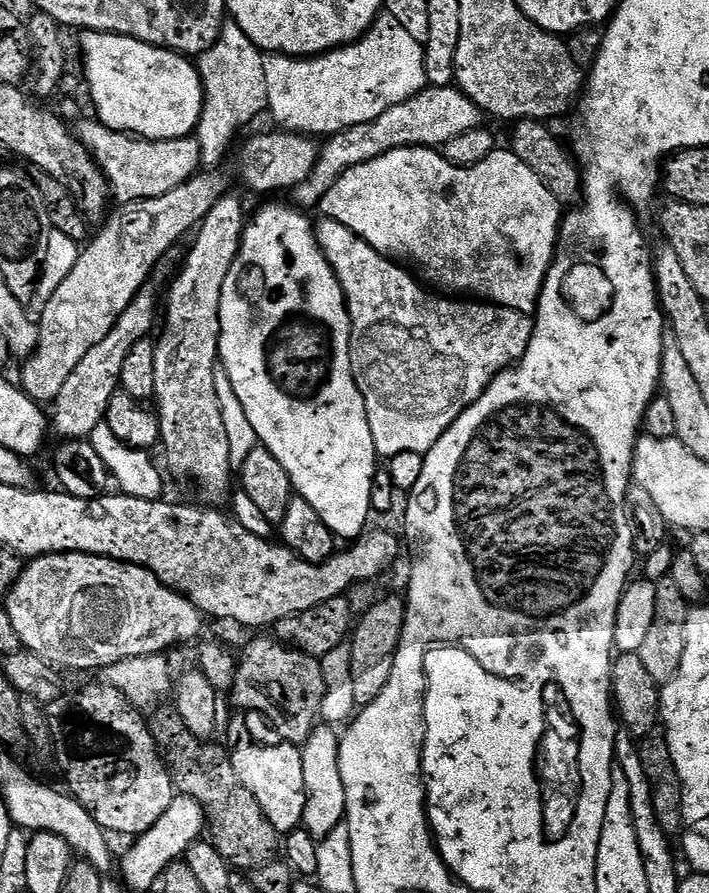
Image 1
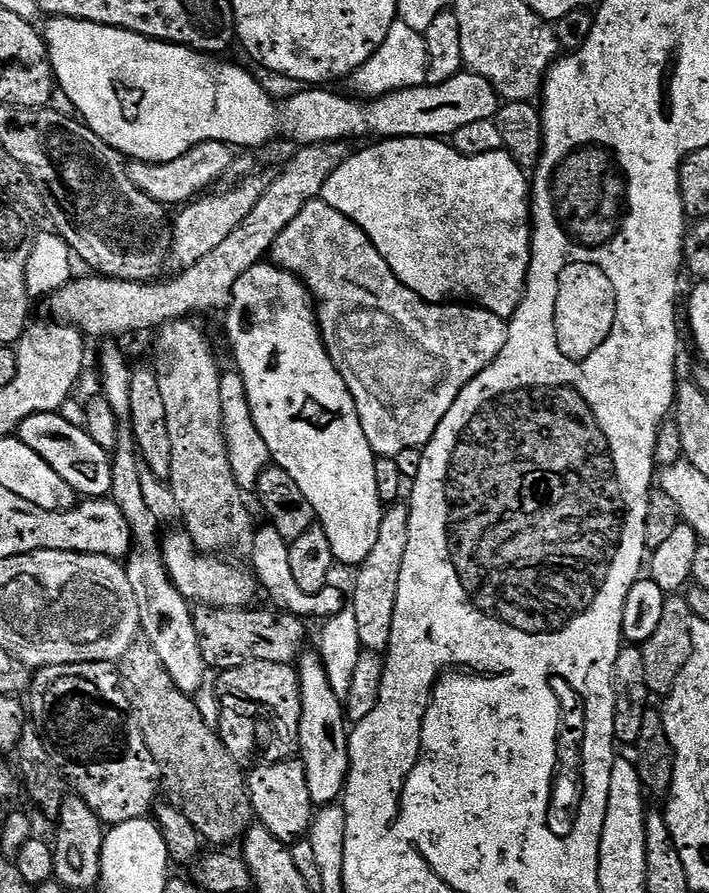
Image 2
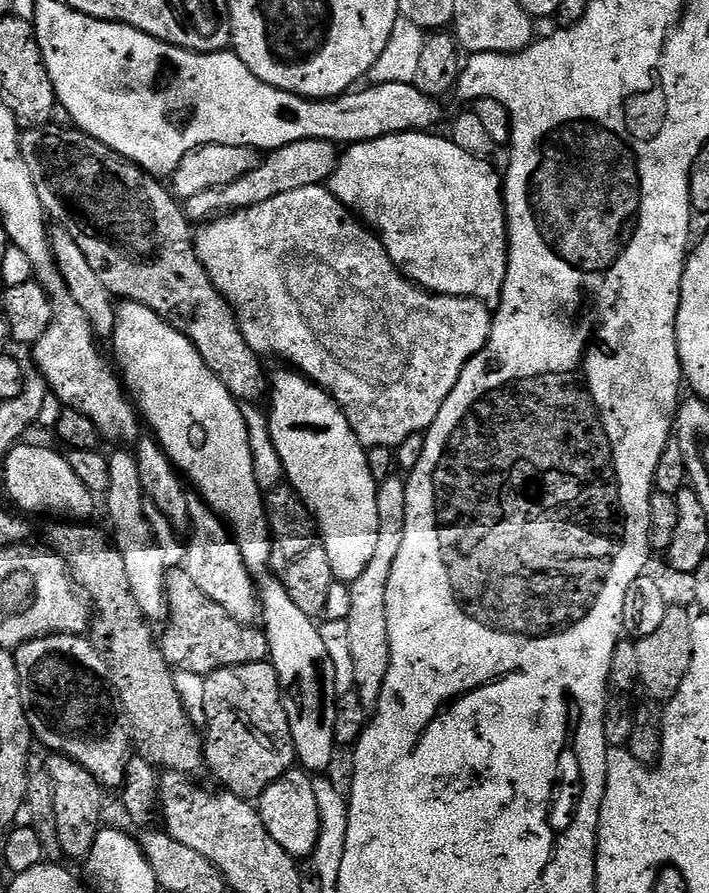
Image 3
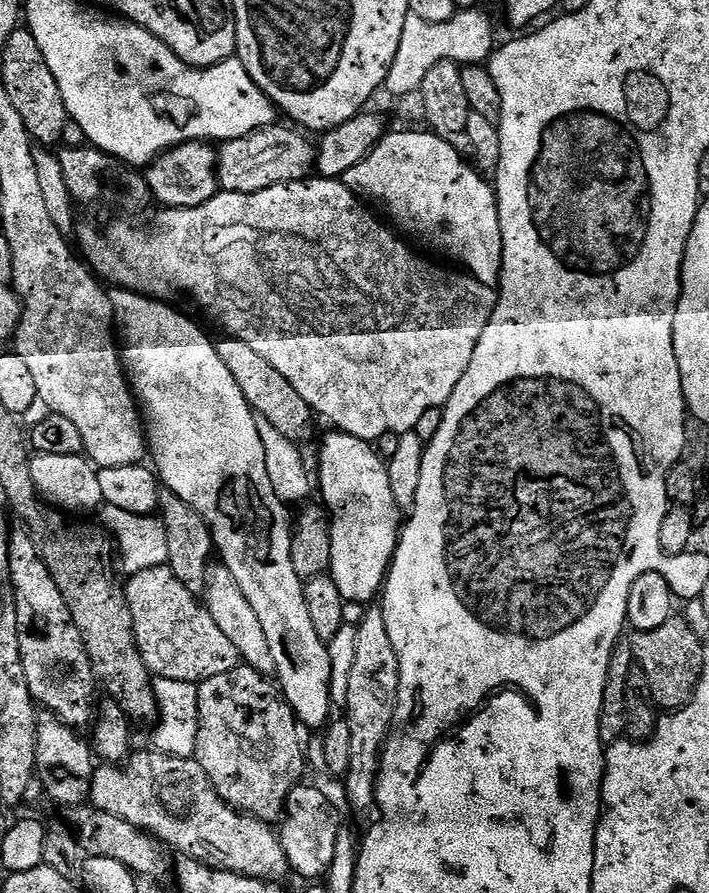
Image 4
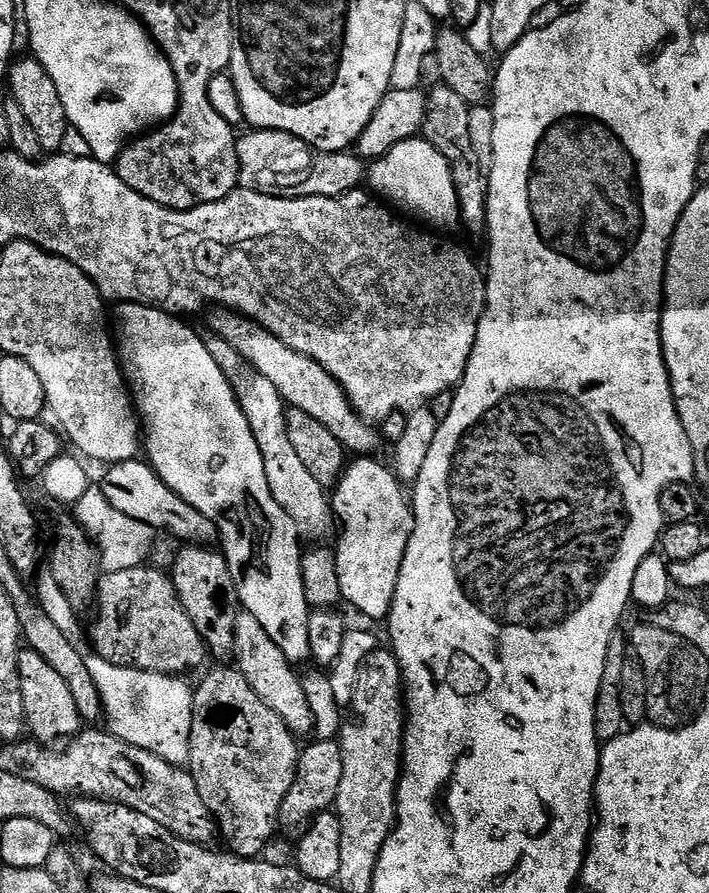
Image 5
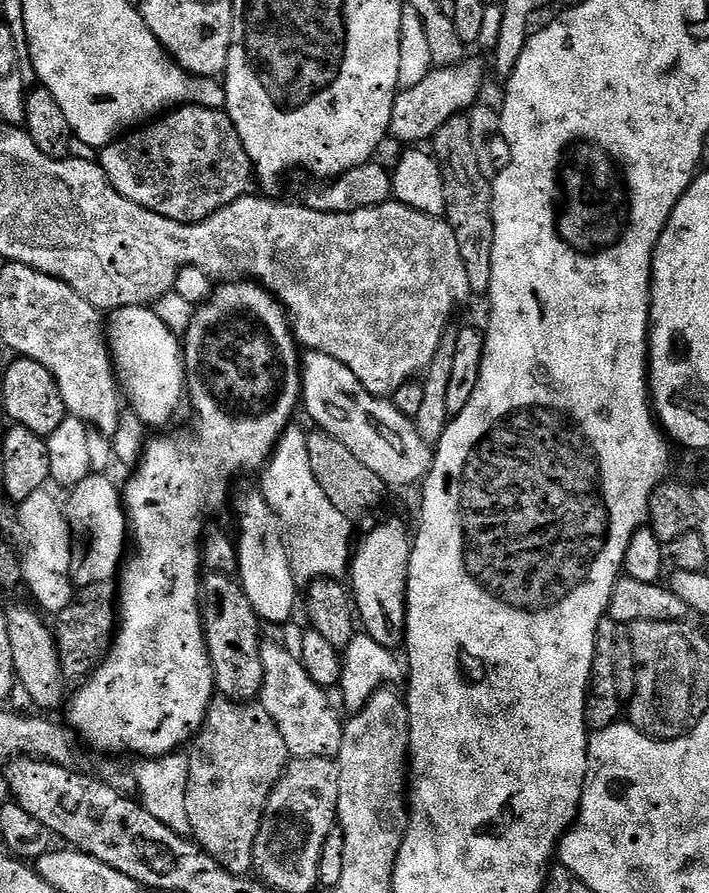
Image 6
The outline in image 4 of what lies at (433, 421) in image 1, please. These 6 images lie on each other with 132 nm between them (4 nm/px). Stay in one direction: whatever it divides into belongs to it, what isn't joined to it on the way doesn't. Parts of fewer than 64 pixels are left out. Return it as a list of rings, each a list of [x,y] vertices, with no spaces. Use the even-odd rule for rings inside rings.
[[[340,178],[295,180],[289,184],[275,184],[254,194],[220,190],[204,205],[190,209],[164,208],[158,211],[160,213],[153,218],[149,228],[135,228],[124,220],[114,221],[105,230],[104,236],[92,228],[84,228],[80,232],[79,251],[89,269],[109,285],[127,288],[129,292],[138,292],[141,296],[150,296],[161,302],[167,301],[171,292],[193,296],[197,306],[224,331],[221,333],[225,337],[246,342],[250,350],[266,358],[266,362],[270,362],[270,366],[274,366],[278,374],[284,375],[286,382],[290,382],[290,386],[298,390],[299,396],[306,401],[306,406],[310,406],[321,421],[329,420],[333,429],[359,440],[375,442],[382,438],[382,434],[413,431],[418,426],[418,418],[426,410],[443,408],[448,403],[450,394],[454,394],[454,386],[462,382],[462,374],[466,374],[470,358],[474,358],[478,338],[482,338],[482,330],[486,330],[492,312],[496,309],[497,293],[493,285],[478,282],[478,278],[469,276],[463,270],[451,272],[448,268],[439,268],[438,265],[423,260],[410,245],[403,244],[395,236],[397,233],[379,215],[376,217],[368,208],[371,207],[365,206],[360,197],[354,195]]]

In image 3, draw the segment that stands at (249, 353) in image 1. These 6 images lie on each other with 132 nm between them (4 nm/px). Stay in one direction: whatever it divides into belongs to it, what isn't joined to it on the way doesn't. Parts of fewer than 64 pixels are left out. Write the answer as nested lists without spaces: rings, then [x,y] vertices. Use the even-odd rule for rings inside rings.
[[[287,370],[288,372],[280,372],[277,376],[273,375],[270,380],[270,388],[273,394],[272,400],[272,433],[270,439],[276,447],[281,460],[284,463],[284,473],[286,480],[291,487],[295,488],[298,495],[304,499],[307,504],[309,513],[314,517],[314,524],[320,527],[320,536],[322,539],[322,547],[326,550],[326,554],[330,554],[330,566],[334,566],[334,574],[337,581],[342,584],[351,585],[358,578],[362,578],[362,574],[370,566],[370,560],[374,558],[374,554],[378,550],[378,538],[380,537],[380,523],[378,522],[378,498],[376,497],[376,489],[378,482],[370,474],[370,466],[368,465],[368,454],[360,439],[354,434],[354,430],[350,426],[350,422],[346,418],[346,414],[336,404],[336,399],[330,393],[313,384],[311,380],[307,380],[305,376],[301,376],[295,370]]]

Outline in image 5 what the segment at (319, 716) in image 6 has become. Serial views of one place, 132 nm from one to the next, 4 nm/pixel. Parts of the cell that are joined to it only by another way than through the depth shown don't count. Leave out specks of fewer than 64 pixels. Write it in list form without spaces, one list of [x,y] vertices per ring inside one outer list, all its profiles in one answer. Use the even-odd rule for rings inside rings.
[[[241,611],[234,630],[234,646],[236,647],[235,667],[239,668],[240,673],[246,678],[246,682],[250,682],[254,694],[258,694],[258,698],[262,698],[262,702],[266,702],[266,706],[270,706],[270,710],[274,710],[274,714],[278,714],[278,718],[282,718],[282,722],[286,722],[286,726],[292,731],[293,736],[303,738],[316,724],[312,704],[308,701],[308,692],[304,689],[299,674],[296,673],[299,671],[294,667],[292,661],[286,658],[286,654],[282,654],[282,650],[278,650],[278,646],[274,646],[274,638],[270,638],[270,634],[266,634],[266,630],[262,630],[262,626],[259,624],[258,618],[254,618],[254,614]]]

